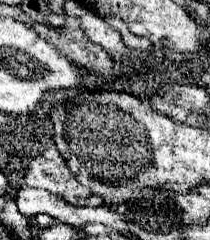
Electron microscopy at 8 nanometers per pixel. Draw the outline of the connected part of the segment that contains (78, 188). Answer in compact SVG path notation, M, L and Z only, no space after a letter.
M47 148L29 162L25 184L30 187L51 190L73 206L101 206L101 196L93 194L89 188L81 186L65 160L55 148Z

